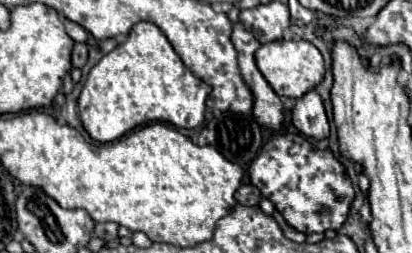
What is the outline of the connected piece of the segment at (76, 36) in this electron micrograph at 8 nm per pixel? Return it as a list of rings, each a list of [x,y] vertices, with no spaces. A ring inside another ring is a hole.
[[[62,19],[64,21],[64,27],[66,27],[66,33],[74,39],[74,41],[78,41],[78,43],[86,43],[86,39],[88,39],[88,31],[86,29],[82,29],[78,23],[74,23],[74,21],[70,21],[70,19]]]

